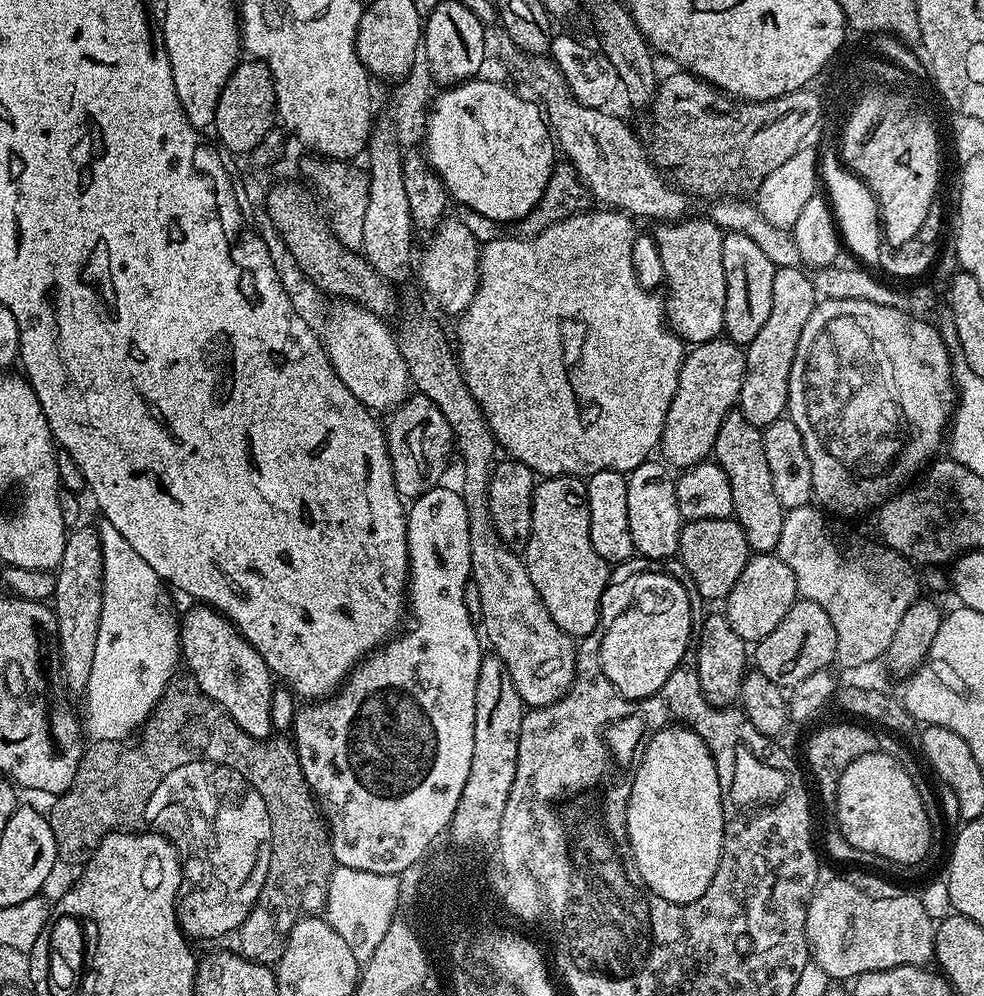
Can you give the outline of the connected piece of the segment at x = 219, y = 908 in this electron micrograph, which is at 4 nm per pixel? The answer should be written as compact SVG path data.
M207 757L191 759L183 764L178 764L172 770L168 770L164 778L160 778L154 790L148 794L148 800L154 802L154 808L150 812L150 830L167 834L182 857L180 890L176 894L176 920L180 923L181 932L192 942L197 942L196 940L220 940L223 936L225 938L231 937L236 929L244 925L243 916L248 911L248 906L252 902L256 890L260 889L266 882L266 874L270 870L272 831L270 830L270 819L266 812L266 804L262 800L261 791L239 769L236 769L235 765L226 764L224 761L213 760L213 758Z

